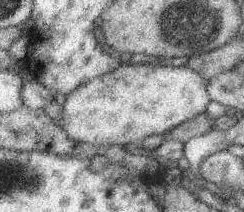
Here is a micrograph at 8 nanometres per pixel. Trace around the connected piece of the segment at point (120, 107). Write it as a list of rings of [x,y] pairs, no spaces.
[[[154,63],[123,64],[111,73],[90,80],[82,88],[62,99],[64,110],[62,110],[61,125],[72,140],[94,146],[124,147],[130,143],[139,144],[144,138],[150,138],[152,134],[164,135],[183,122],[204,114],[212,101],[208,84],[210,78],[207,75],[185,65],[174,67]]]

